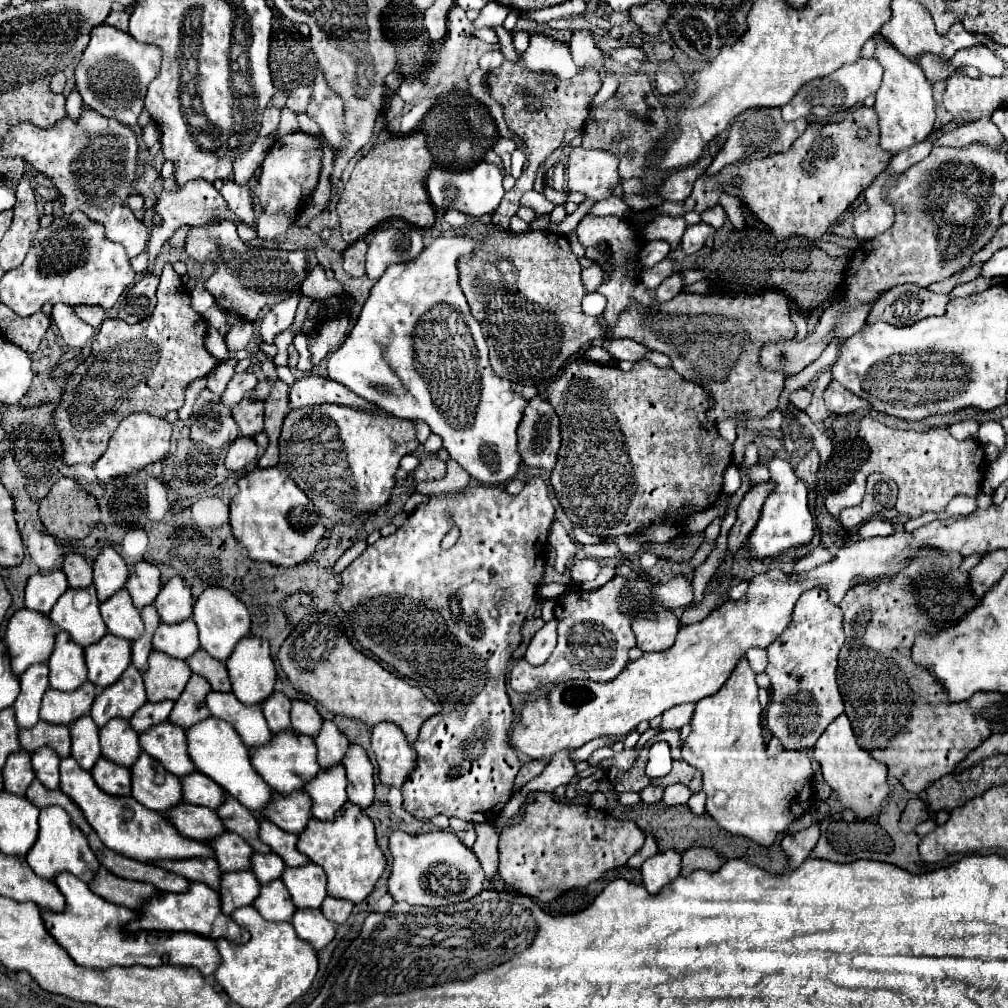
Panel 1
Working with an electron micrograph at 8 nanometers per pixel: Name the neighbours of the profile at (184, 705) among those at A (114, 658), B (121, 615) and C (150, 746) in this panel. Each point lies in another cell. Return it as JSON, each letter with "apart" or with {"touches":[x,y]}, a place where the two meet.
{"A":"apart","B":"apart","C":{"touches":[176,724]}}

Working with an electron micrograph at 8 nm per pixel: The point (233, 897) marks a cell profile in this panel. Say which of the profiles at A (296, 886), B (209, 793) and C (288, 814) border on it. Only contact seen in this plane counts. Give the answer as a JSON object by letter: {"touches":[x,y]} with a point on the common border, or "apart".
{"A":"apart","B":"apart","C":"apart"}

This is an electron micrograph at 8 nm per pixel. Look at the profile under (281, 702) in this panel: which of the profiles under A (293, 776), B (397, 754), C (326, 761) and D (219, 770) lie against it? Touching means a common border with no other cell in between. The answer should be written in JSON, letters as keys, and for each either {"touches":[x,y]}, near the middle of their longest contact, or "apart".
{"A":{"touches":[281,730]},"B":"apart","C":"apart","D":"apart"}

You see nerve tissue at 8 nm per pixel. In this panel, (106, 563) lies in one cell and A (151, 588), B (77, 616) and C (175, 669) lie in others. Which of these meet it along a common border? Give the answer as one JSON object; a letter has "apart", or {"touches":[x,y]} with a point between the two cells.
{"A":{"touches":[127,577]},"B":{"touches":[96,593]},"C":"apart"}

